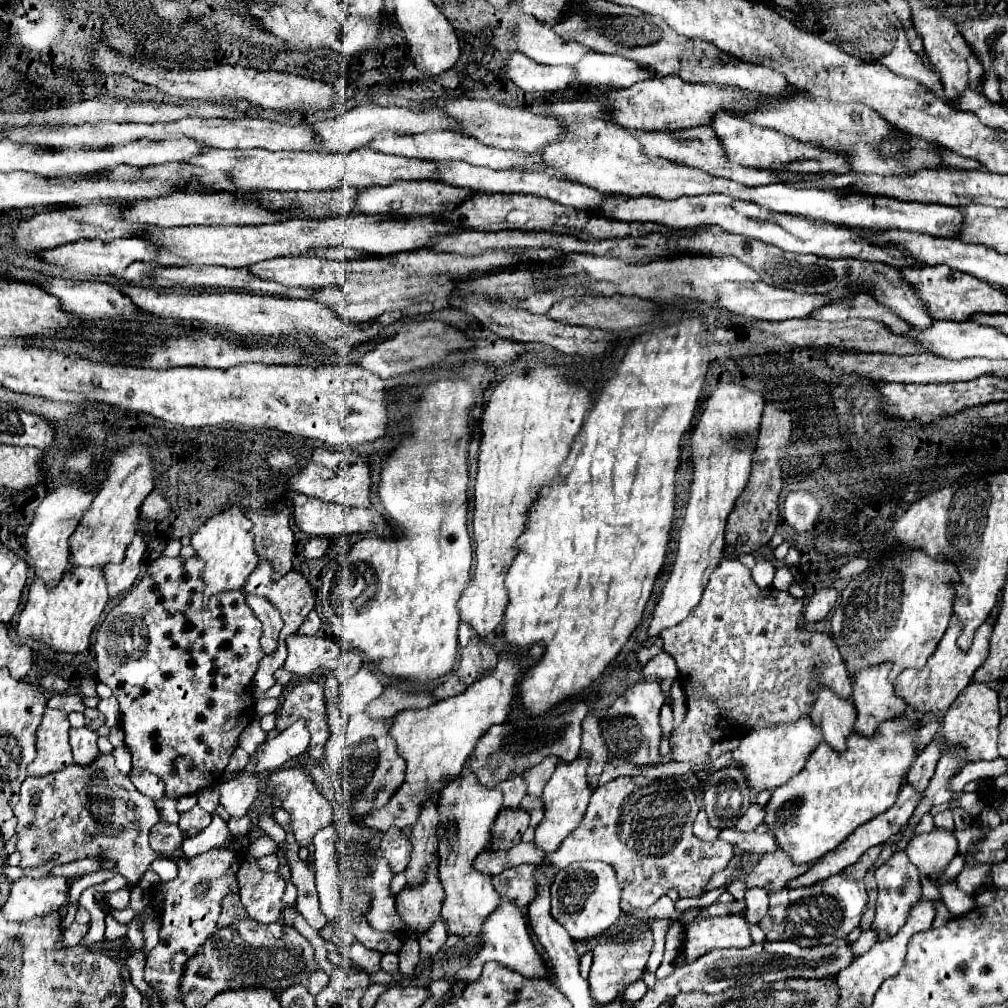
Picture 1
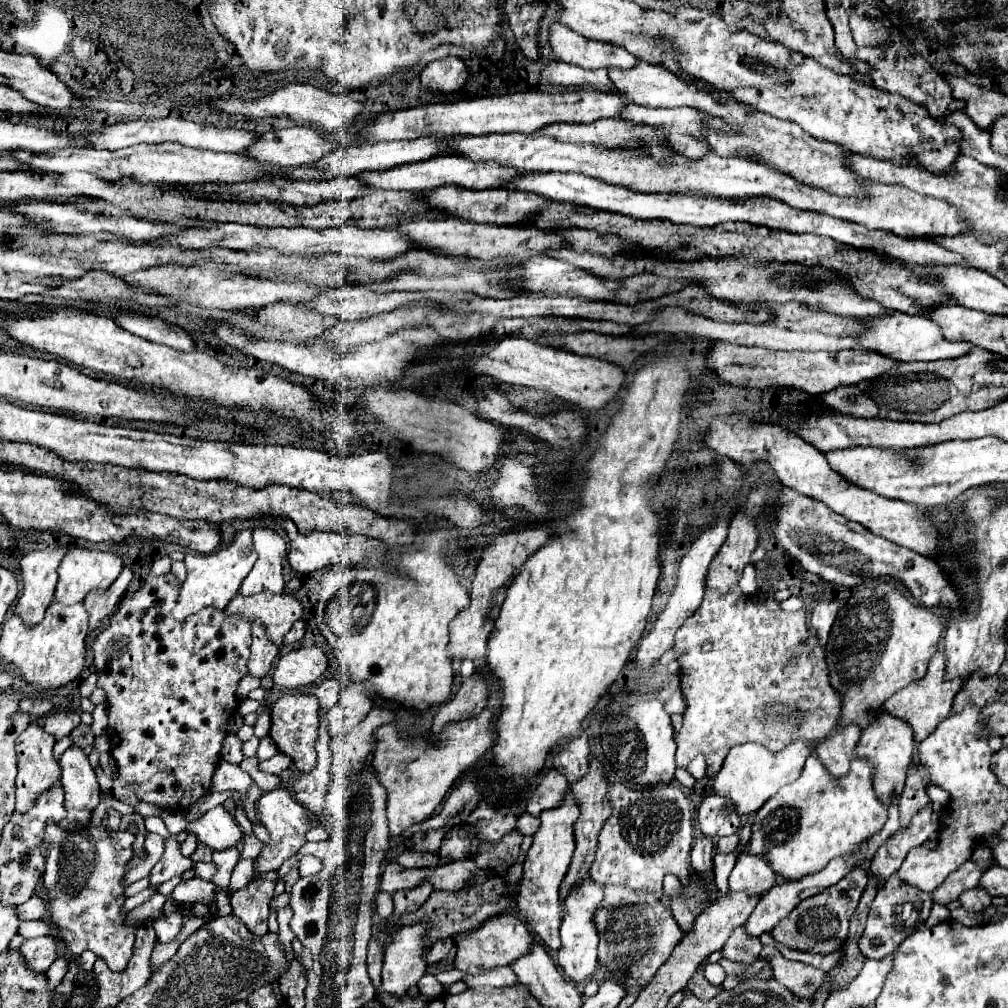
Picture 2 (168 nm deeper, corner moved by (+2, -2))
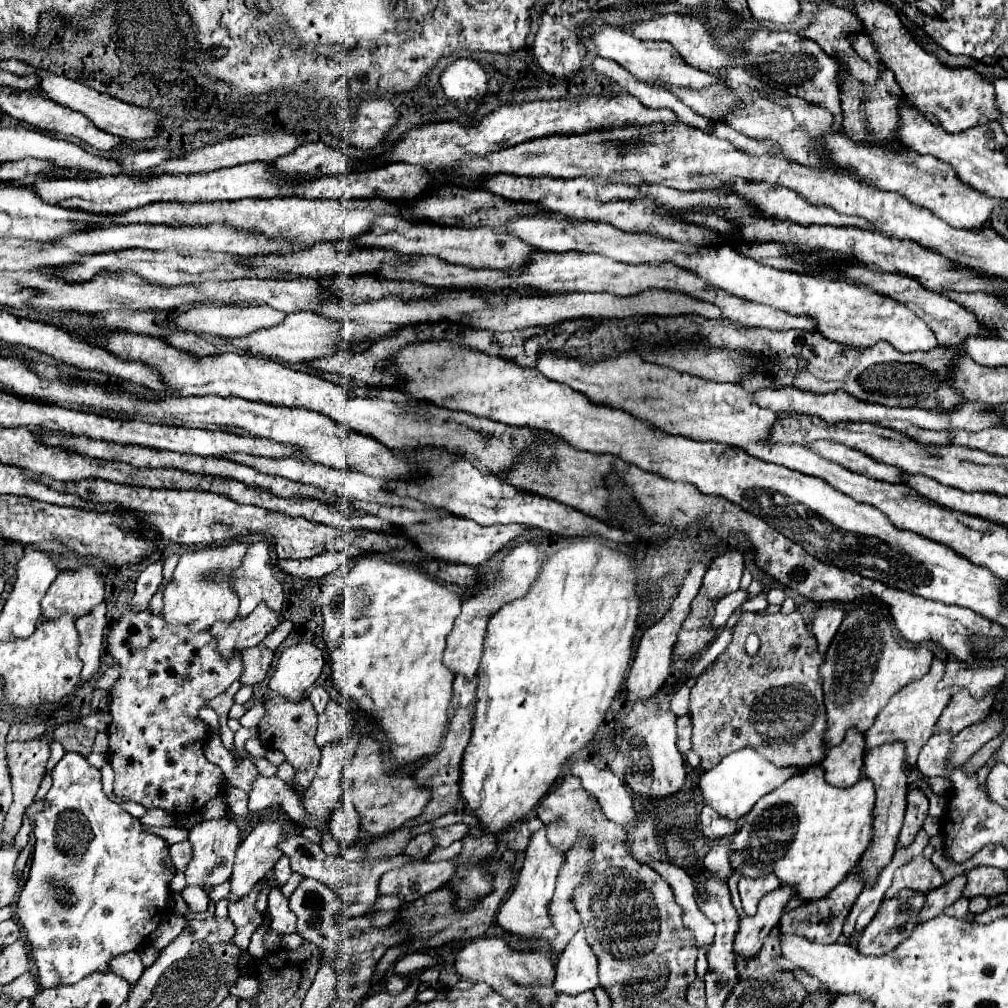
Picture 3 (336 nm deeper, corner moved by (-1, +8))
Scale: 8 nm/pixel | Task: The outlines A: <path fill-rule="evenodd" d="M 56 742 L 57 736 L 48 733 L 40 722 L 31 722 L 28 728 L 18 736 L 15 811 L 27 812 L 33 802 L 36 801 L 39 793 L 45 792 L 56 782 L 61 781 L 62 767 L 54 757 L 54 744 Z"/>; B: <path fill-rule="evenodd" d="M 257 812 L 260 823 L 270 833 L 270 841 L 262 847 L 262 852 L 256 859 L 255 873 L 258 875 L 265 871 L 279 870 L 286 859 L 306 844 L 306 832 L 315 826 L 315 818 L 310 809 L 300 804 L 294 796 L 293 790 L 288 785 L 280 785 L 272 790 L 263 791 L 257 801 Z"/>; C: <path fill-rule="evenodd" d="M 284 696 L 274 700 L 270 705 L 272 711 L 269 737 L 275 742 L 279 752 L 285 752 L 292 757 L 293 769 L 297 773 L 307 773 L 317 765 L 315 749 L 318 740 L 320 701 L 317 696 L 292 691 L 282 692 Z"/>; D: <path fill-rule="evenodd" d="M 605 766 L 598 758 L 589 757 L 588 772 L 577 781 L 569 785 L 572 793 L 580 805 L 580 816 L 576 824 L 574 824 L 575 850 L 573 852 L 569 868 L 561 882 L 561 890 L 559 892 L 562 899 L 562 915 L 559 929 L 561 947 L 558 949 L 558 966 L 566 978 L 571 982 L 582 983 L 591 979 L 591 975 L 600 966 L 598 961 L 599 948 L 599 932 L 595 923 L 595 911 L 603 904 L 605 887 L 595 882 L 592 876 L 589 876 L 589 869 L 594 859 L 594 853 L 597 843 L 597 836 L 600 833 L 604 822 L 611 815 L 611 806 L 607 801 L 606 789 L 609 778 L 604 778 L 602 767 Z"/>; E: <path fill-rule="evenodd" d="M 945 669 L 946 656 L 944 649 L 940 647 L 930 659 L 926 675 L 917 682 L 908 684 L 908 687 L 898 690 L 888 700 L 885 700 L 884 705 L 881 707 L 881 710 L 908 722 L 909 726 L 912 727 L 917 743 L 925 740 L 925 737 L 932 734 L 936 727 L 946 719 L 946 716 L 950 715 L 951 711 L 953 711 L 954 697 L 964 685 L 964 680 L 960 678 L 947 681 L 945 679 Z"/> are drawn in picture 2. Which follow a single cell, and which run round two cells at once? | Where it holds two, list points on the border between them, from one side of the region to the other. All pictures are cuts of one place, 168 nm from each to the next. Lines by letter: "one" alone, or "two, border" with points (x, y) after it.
A: one
B: one
C: one
D: two, border (587, 874), (565, 891), (563, 899)
E: one

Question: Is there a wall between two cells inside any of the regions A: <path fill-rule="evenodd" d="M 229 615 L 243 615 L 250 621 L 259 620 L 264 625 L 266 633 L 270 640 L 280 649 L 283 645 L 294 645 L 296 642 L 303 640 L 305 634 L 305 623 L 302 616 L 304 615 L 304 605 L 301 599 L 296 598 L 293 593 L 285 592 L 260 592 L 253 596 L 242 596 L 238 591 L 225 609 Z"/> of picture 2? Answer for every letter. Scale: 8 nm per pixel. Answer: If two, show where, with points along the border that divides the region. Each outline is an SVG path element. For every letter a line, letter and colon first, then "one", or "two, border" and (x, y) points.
A: two, border (300, 620), (298, 619), (283, 635), (283, 644)

